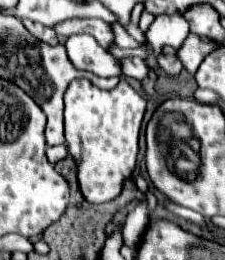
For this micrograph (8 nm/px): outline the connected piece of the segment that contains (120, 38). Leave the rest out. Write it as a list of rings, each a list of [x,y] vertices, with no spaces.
[[[111,23],[111,31],[115,33],[115,43],[119,45],[119,47],[123,47],[123,49],[129,49],[129,47],[139,47],[141,43],[139,41],[135,41],[119,23]]]

